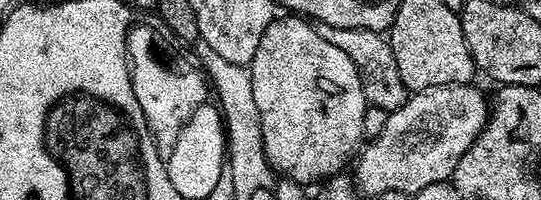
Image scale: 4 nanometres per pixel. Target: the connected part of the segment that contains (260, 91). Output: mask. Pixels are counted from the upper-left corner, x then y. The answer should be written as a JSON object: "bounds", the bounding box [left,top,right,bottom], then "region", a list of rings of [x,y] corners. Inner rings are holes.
{"bounds":[249,16,369,184],"region":[[[279,16],[265,28],[249,69],[267,165],[272,171],[300,184],[319,184],[340,173],[364,141],[363,121],[369,113],[353,60],[337,44],[321,40],[310,21]]]}

